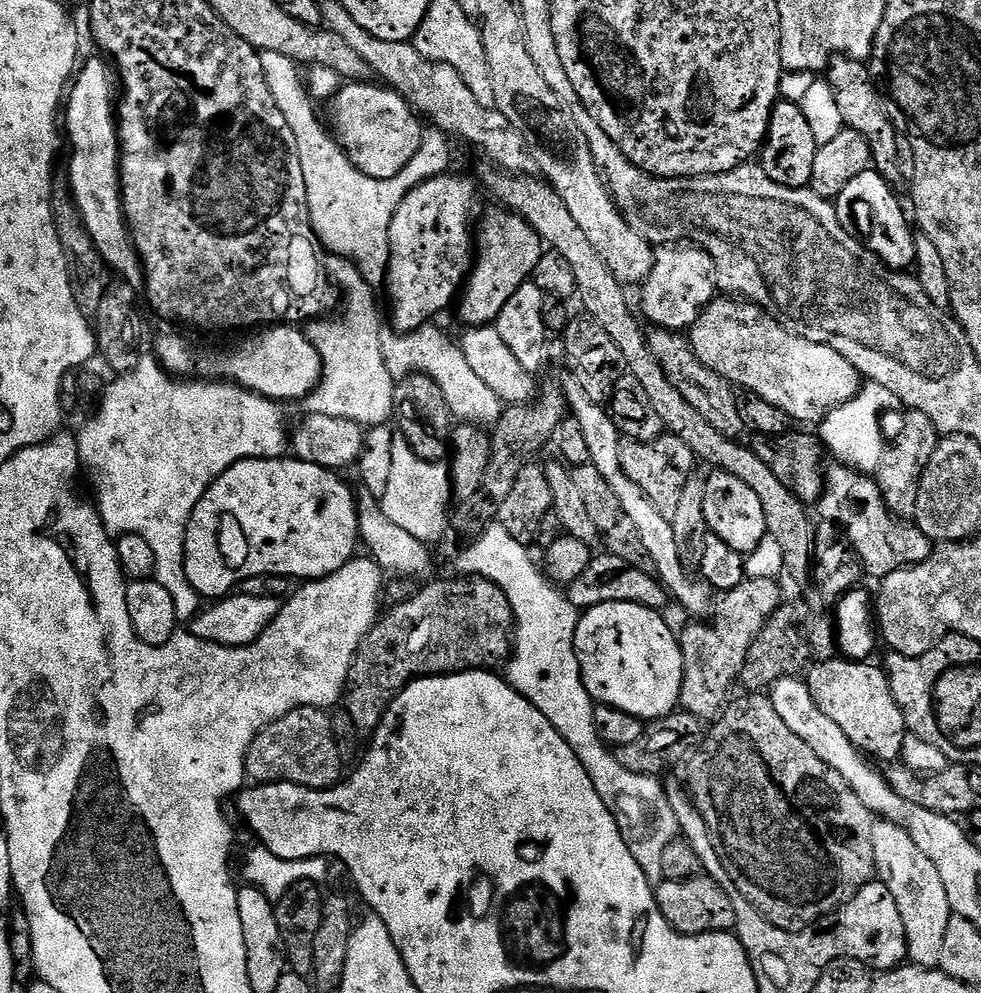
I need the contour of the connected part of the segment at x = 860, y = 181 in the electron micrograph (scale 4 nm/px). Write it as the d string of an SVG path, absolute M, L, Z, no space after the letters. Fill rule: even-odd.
M869 170L858 174L858 178L854 178L854 182L846 186L846 190L842 190L834 203L838 222L842 222L842 226L851 236L856 237L889 268L908 270L916 260L916 240L912 237L913 225L910 220L908 225L904 208L900 205L899 198L892 193L892 188L893 185L879 172Z

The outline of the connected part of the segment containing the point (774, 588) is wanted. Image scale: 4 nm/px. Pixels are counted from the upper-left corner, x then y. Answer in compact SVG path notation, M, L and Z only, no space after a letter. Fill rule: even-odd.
M744 578L740 584L725 591L714 608L716 628L707 628L704 622L696 628L679 633L681 652L684 655L684 681L680 691L679 707L696 716L701 722L712 722L719 717L729 703L728 691L740 678L740 671L746 662L746 654L754 638L764 624L781 607L780 588L776 580ZM696 652L700 660L696 660Z

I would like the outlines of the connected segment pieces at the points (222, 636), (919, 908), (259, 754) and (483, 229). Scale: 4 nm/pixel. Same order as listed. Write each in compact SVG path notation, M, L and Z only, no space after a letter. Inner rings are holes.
M255 576L244 579L238 586L239 592L241 591L243 594L236 592L215 601L212 608L193 620L188 630L194 637L210 641L212 644L226 645L227 648L241 648L243 645L250 645L280 612L280 599L291 593L292 585L290 586L290 584L292 584L291 579L287 576Z
M875 819L871 826L871 842L877 879L893 894L902 917L909 961L915 967L937 969L942 956L943 935L953 915L938 868L918 849L909 832L896 823Z
M295 708L290 714L266 726L254 738L244 759L247 779L252 782L276 781L297 784L309 790L328 790L342 780L342 763L332 717L322 708Z
M499 210L500 212L492 212L484 221L481 222L480 228L478 224L478 231L474 236L474 267L471 269L470 275L466 281L466 287L463 289L462 295L458 300L458 308L460 304L460 316L465 320L465 325L468 326L488 326L496 321L502 314L502 310L506 306L506 302L510 302L510 298L514 298L514 294L518 289L524 284L529 283L530 277L535 273L538 262L542 255L542 241L540 235L535 232L531 226L528 225L528 221L524 220L522 217L516 215L514 212L509 212L507 210Z

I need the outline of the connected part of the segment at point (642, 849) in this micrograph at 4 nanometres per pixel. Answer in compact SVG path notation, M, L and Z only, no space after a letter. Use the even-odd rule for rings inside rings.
M499 522L489 524L473 540L476 541L457 558L456 564L461 568L461 573L464 576L480 576L483 580L494 582L500 587L502 594L506 594L506 598L510 602L514 621L514 643L506 661L508 683L548 719L550 726L554 726L554 730L558 730L558 734L562 734L562 738L568 743L570 750L574 750L578 762L582 762L586 774L590 774L590 782L594 782L594 790L598 790L602 802L610 805L612 815L619 820L621 829L624 831L626 846L630 846L630 854L634 854L638 866L642 866L642 874L646 874L646 878L654 886L659 884L664 879L662 854L666 851L666 846L670 846L670 842L677 839L678 836L676 811L672 809L672 804L668 800L665 785L660 785L661 781L657 777L639 776L626 770L626 766L620 764L619 759L613 755L608 745L598 734L594 722L597 705L584 685L574 646L576 624L580 620L581 613L568 601L567 595L541 571L537 561L535 564L528 557L527 550L520 545L523 543L517 537L509 534L503 524Z

